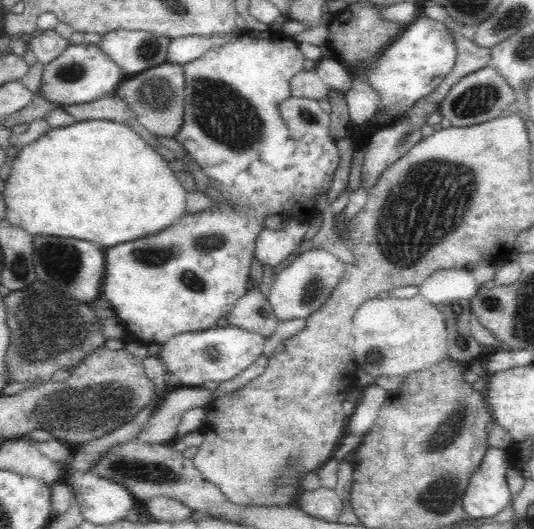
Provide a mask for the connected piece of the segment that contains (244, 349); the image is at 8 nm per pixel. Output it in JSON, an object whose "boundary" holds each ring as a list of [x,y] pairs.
{"boundary":[[[227,325],[210,327],[196,332],[181,332],[165,343],[156,355],[168,373],[174,374],[180,386],[202,387],[205,382],[230,380],[246,370],[258,356],[263,354],[265,336],[246,329]]]}

